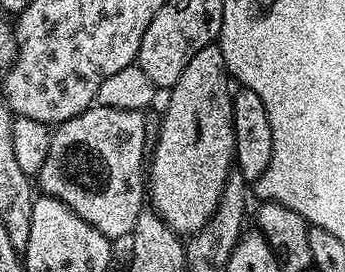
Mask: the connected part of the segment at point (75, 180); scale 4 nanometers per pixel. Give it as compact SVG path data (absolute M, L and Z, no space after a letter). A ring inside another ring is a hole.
M92 106L58 125L52 131L49 154L45 154L45 162L37 177L38 191L69 206L69 210L89 222L89 226L96 228L110 241L118 242L122 236L130 237L135 231L137 218L145 211L145 149L149 144L145 117L143 112L137 110Z

